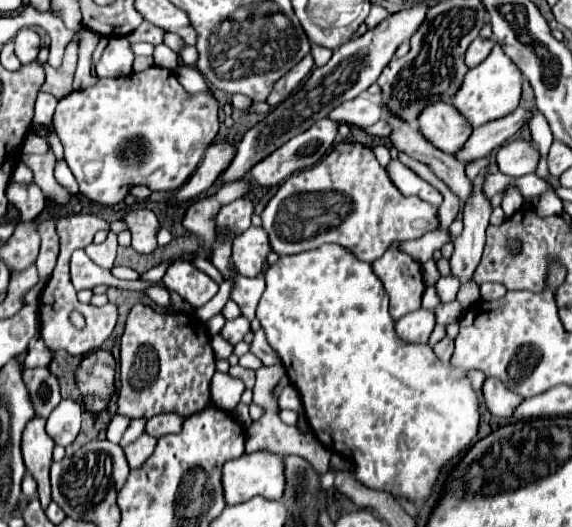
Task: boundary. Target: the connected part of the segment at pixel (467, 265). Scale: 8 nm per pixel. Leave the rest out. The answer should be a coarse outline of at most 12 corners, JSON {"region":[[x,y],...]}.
{"region":[[484,177],[464,205],[464,231],[454,239],[450,271],[472,281],[486,241],[492,207]]}

